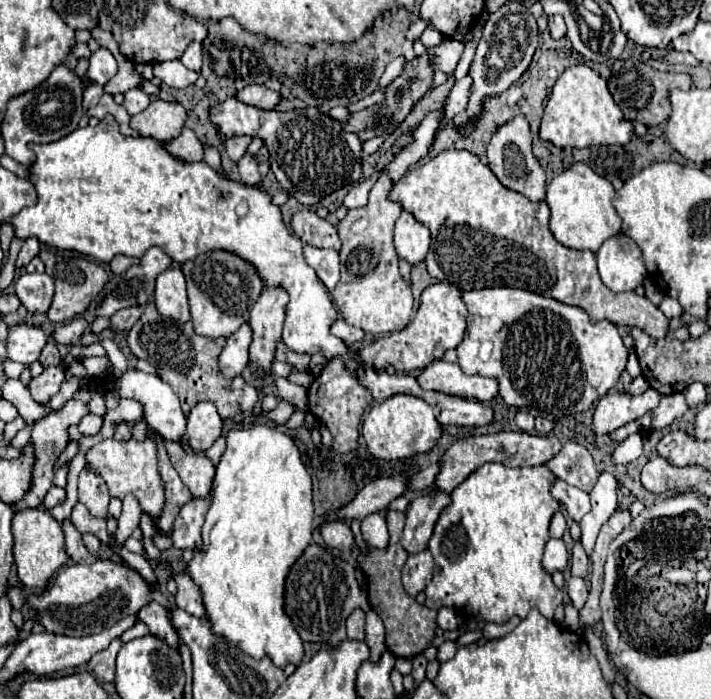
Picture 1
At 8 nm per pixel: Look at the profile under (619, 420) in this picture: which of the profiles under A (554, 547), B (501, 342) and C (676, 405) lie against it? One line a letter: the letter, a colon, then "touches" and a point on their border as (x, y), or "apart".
A: apart
B: touches (604, 395)
C: touches (636, 419)

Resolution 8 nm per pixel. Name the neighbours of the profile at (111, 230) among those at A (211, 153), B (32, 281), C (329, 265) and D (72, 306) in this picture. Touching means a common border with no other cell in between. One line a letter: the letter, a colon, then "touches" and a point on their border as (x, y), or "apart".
A: touches (212, 167)
B: apart
C: touches (314, 269)
D: touches (76, 252)

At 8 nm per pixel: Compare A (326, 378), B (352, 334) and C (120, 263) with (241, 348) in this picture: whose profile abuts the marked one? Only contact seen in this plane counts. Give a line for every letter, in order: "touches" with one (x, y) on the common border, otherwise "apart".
A: apart
B: apart
C: apart

